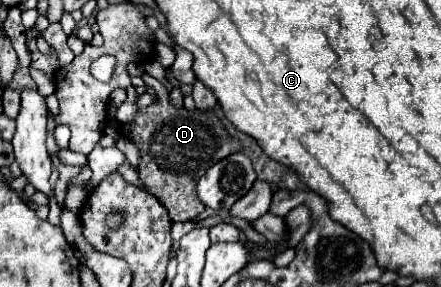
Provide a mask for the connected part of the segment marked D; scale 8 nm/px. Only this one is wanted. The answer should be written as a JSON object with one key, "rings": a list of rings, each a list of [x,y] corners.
{"rings":[[[143,75],[145,85],[155,89],[159,101],[139,109],[139,115],[133,123],[127,127],[123,125],[123,135],[127,135],[141,151],[141,163],[137,167],[139,179],[147,187],[151,195],[155,195],[169,211],[171,221],[193,221],[205,205],[195,195],[195,183],[199,177],[217,161],[229,157],[231,153],[237,153],[243,149],[239,139],[231,137],[229,131],[223,127],[219,117],[213,109],[201,111],[201,109],[177,109],[171,99],[167,87],[163,87],[157,79],[151,75]]]}

